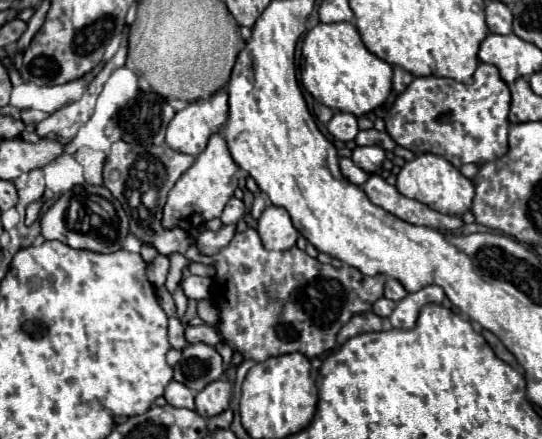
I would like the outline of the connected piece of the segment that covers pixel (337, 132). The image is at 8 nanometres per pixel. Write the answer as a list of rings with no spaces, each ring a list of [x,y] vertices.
[[[337,111],[333,115],[333,119],[329,121],[327,125],[329,133],[339,139],[339,141],[353,141],[355,135],[359,133],[359,127],[357,127],[357,117],[351,115],[351,113],[341,113]]]

